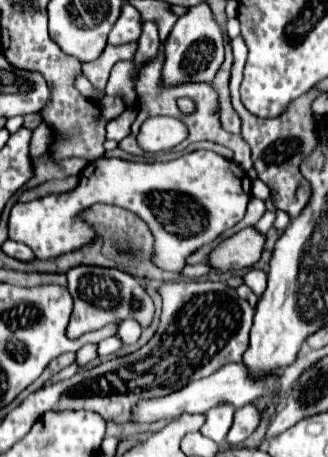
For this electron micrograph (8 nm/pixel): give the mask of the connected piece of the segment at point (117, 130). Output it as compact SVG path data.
M131 106L121 116L107 122L107 138L115 140L115 142L121 142L125 136L131 134L131 124L133 124L135 118L137 118L137 108Z

